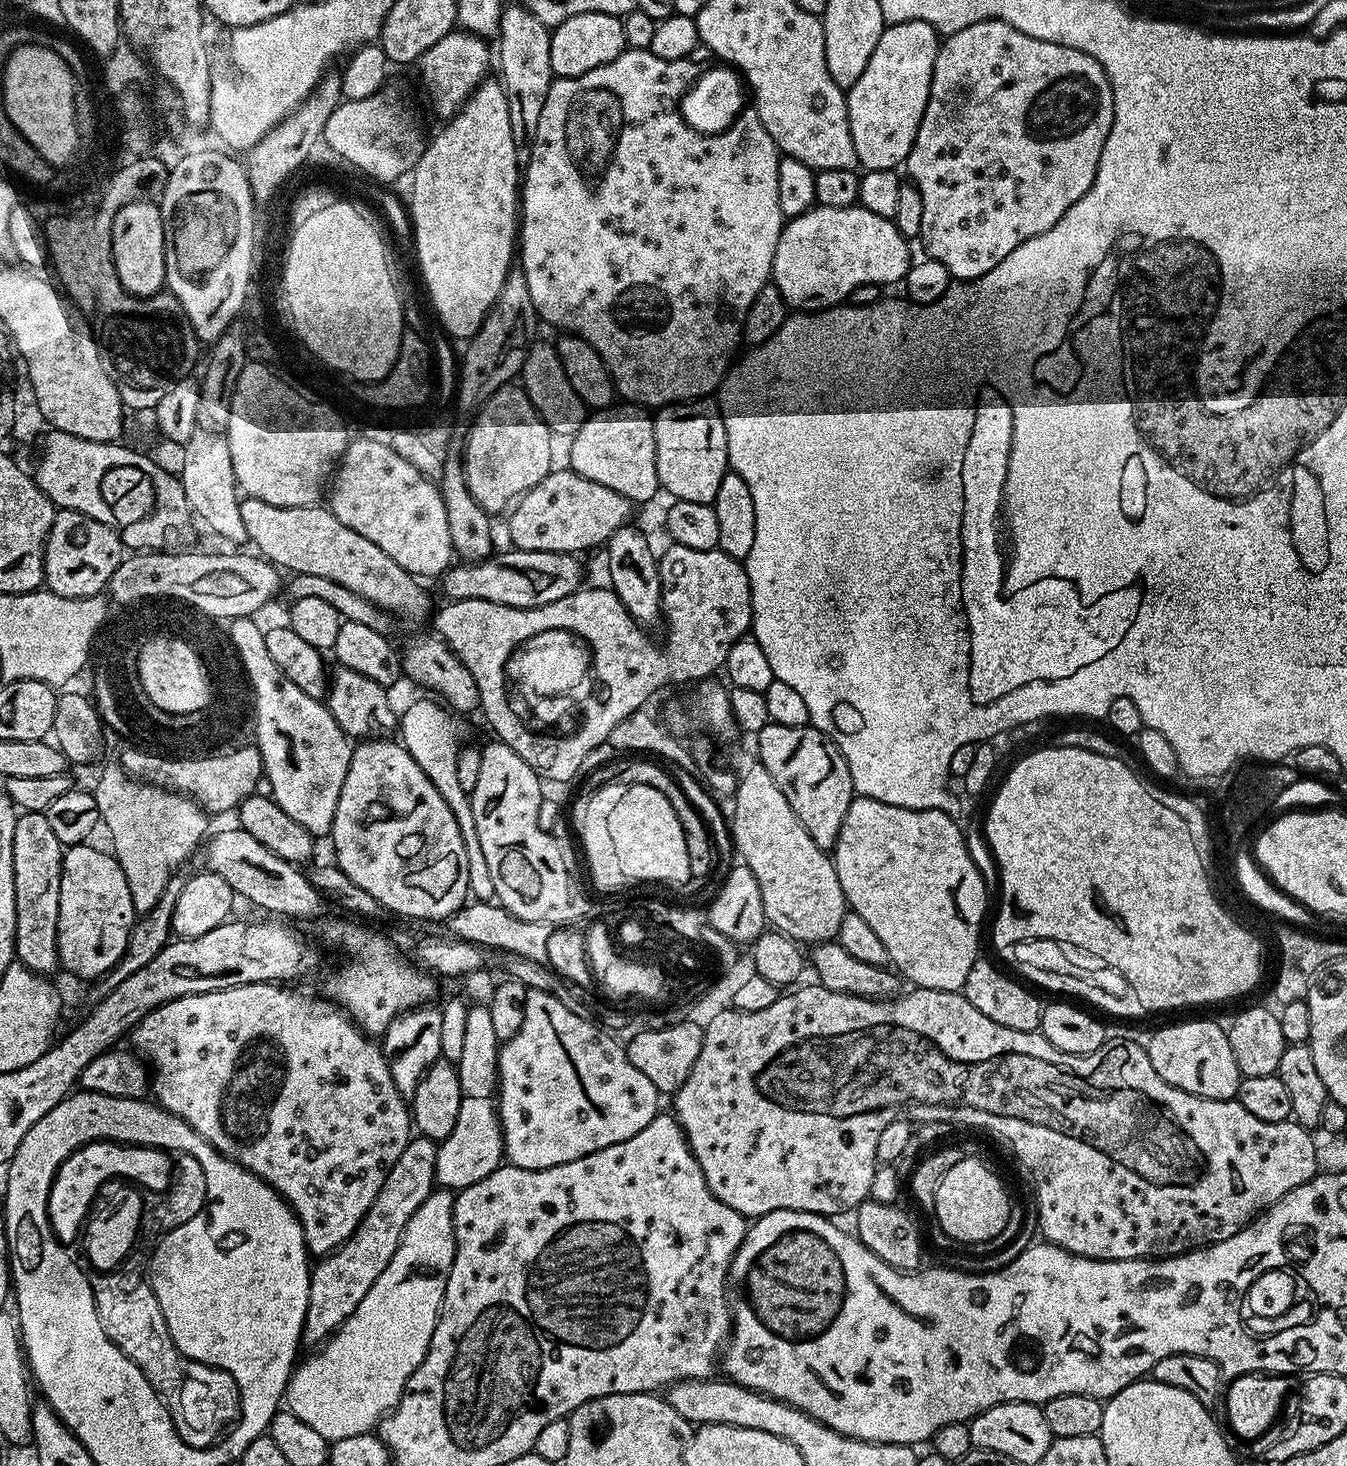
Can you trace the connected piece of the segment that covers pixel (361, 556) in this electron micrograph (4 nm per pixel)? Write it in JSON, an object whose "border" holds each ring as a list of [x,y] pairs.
{"border":[[[253,496],[240,500],[240,510],[246,534],[255,551],[276,565],[277,569],[289,568],[292,574],[318,574],[354,590],[362,598],[374,602],[389,614],[405,612],[416,616],[428,608],[428,596],[419,579],[411,576],[390,554],[378,550],[370,538],[350,530],[343,522],[338,522],[334,514],[321,506],[294,506],[275,508],[270,502],[262,502]]]}

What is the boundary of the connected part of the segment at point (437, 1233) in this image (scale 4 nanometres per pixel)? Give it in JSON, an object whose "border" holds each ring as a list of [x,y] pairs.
{"border":[[[437,1187],[428,1195],[426,1202],[418,1206],[414,1218],[410,1218],[398,1250],[394,1250],[394,1258],[390,1258],[390,1266],[378,1274],[378,1282],[374,1282],[374,1286],[370,1286],[370,1294],[358,1302],[358,1310],[354,1310],[344,1325],[313,1351],[316,1353],[304,1365],[301,1363],[293,1371],[286,1389],[287,1411],[302,1418],[302,1422],[317,1434],[322,1434],[322,1438],[331,1442],[372,1432],[381,1419],[396,1407],[406,1382],[422,1362],[430,1346],[436,1320],[440,1317],[440,1303],[444,1301],[450,1266],[454,1262],[456,1239],[452,1211],[455,1201],[455,1195],[447,1188]]]}

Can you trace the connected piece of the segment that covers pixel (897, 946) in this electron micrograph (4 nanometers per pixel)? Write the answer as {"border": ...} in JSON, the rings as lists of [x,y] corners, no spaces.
{"border":[[[856,796],[842,818],[836,847],[830,852],[849,909],[866,918],[866,926],[873,928],[886,946],[889,961],[896,963],[895,971],[918,988],[960,992],[970,966],[978,959],[980,923],[988,908],[988,892],[956,823],[942,810],[914,810]]]}

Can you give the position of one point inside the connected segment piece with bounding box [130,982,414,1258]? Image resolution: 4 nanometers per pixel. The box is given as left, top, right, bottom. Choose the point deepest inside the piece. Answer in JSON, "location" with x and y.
{"location":[289,1087]}

